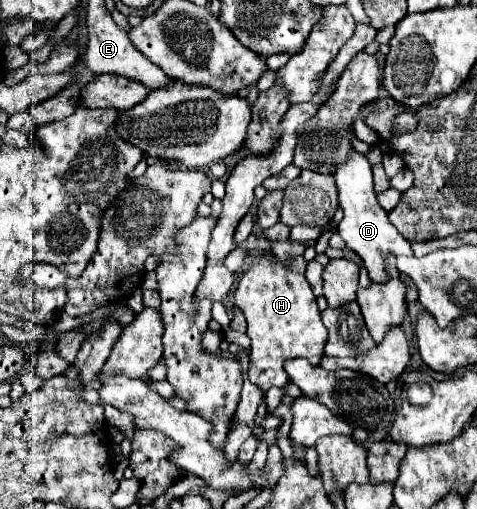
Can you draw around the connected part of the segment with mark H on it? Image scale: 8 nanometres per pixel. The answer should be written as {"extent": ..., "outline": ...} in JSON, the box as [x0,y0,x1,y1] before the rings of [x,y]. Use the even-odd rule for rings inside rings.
{"extent":[234,253,326,391],"outline":[[[262,253],[254,259],[250,269],[240,275],[238,287],[234,289],[234,301],[244,311],[248,323],[250,345],[250,367],[248,379],[262,391],[270,387],[284,387],[288,383],[286,371],[282,367],[288,357],[306,357],[310,363],[318,363],[324,353],[326,327],[320,321],[320,309],[312,287],[308,285],[304,271],[306,259],[290,257],[288,263],[274,261],[272,255]]]}

